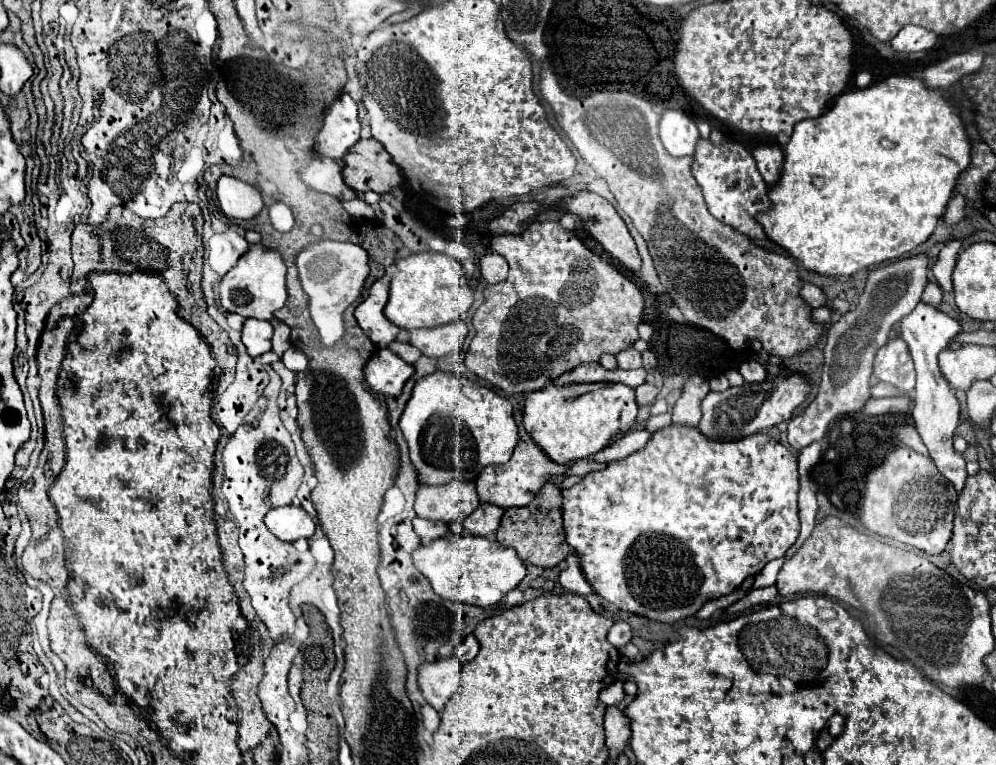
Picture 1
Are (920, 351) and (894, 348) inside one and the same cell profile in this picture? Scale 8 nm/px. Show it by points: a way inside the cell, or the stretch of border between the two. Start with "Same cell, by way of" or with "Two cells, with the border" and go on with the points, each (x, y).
Two cells, with the border (899, 335), (907, 343), (908, 350), (911, 352), (912, 362), (914, 362), (916, 387), (913, 395)

